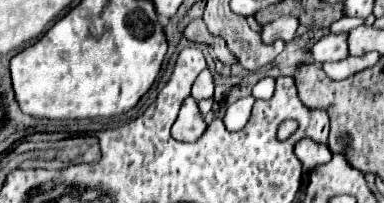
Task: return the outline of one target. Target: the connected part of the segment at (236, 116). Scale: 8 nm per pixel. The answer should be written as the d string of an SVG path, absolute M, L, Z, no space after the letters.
M252 96L240 98L234 104L230 104L228 110L226 110L226 116L224 116L226 128L228 130L240 130L248 122L248 118L250 118L252 104L254 104L254 98Z

